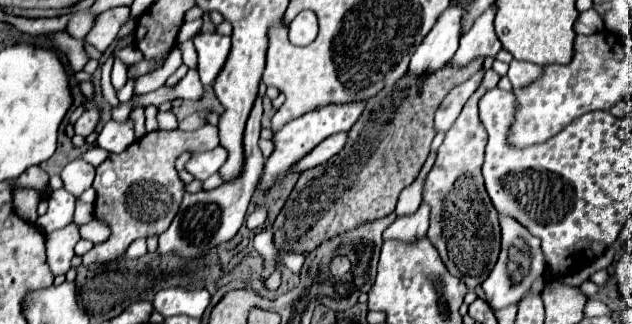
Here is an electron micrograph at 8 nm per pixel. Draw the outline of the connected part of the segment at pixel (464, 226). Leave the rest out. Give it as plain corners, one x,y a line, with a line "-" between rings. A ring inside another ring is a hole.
486,70
480,88
470,96
462,114
446,134
442,146
438,148
436,162
424,180
422,202
430,206
430,230
428,240
440,252
442,262
448,272
460,278
470,290
480,286
490,270
494,268
500,254
500,222
498,212
486,194
484,178
482,178
482,160
484,146
488,142
486,128
480,124
478,116
478,100
490,90
496,88
500,76
494,70

